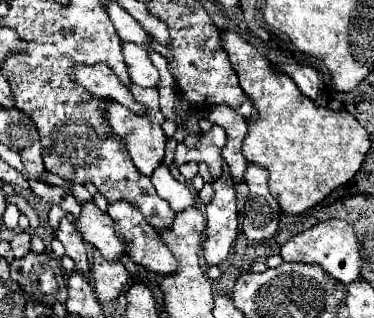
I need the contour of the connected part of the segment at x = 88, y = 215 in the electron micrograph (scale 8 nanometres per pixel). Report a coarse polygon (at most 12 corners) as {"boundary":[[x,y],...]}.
{"boundary":[[91,201],[73,223],[105,259],[127,255],[113,219]]}

